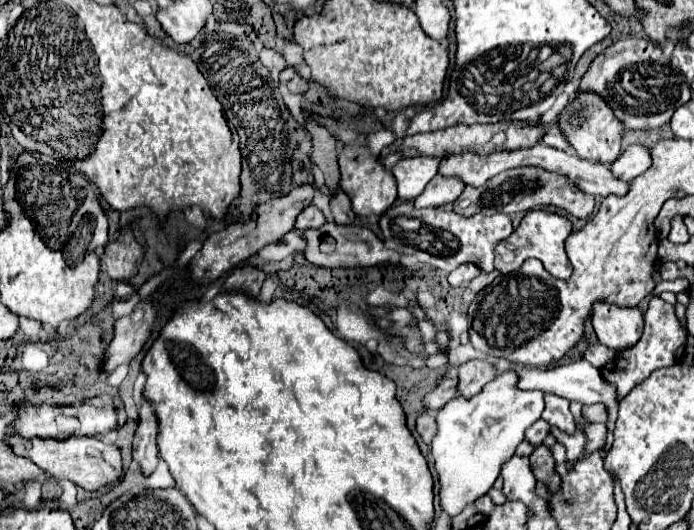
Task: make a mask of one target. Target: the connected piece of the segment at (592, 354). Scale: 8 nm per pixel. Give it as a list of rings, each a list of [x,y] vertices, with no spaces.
[[[594,345],[594,347],[590,347],[590,349],[586,349],[586,353],[584,353],[584,359],[588,361],[588,363],[592,363],[594,367],[598,367],[598,369],[602,369],[608,361],[612,361],[614,359],[614,351],[612,349],[604,349],[604,345]]]

